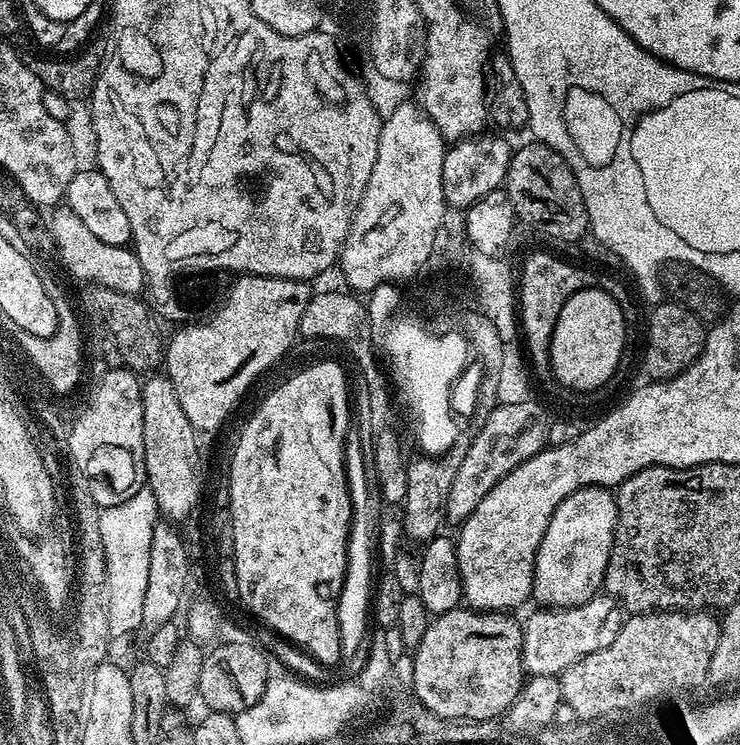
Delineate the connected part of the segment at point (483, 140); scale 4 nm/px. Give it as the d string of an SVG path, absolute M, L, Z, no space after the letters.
M488 135L469 136L467 140L455 141L445 151L442 162L442 194L448 208L467 210L474 202L486 198L486 194L497 191L507 181L513 145L508 145L503 140L503 135Z

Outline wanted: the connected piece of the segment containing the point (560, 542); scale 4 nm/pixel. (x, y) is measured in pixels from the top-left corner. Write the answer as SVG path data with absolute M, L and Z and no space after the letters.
M583 488L563 500L538 546L531 599L553 610L577 608L601 591L616 537L616 498L606 488Z

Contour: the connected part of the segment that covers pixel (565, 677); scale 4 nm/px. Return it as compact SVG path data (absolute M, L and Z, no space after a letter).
M708 610L641 612L625 619L618 638L606 650L594 650L560 673L563 703L574 710L577 721L603 721L620 708L631 708L641 701L667 701L667 696L688 692L708 680L710 658L718 646L720 620Z

